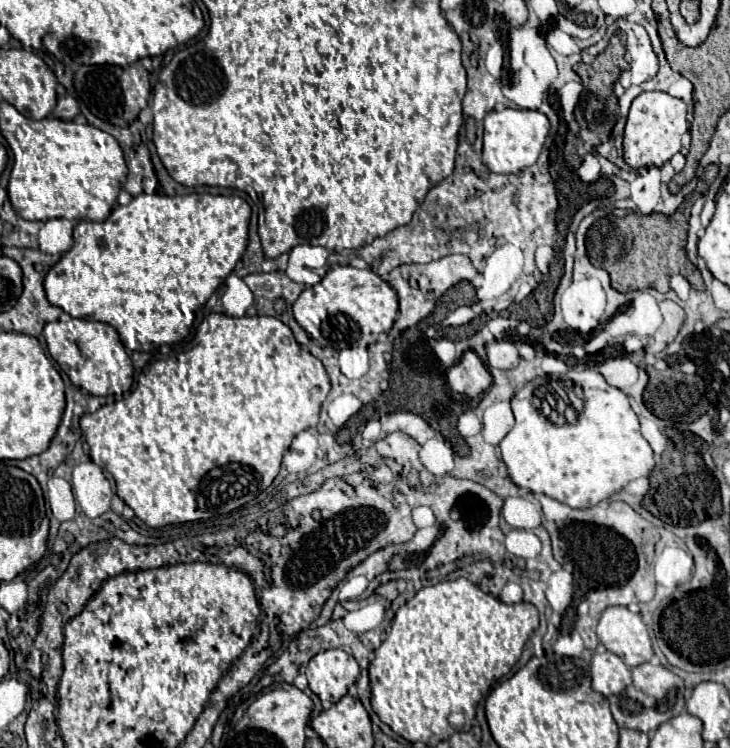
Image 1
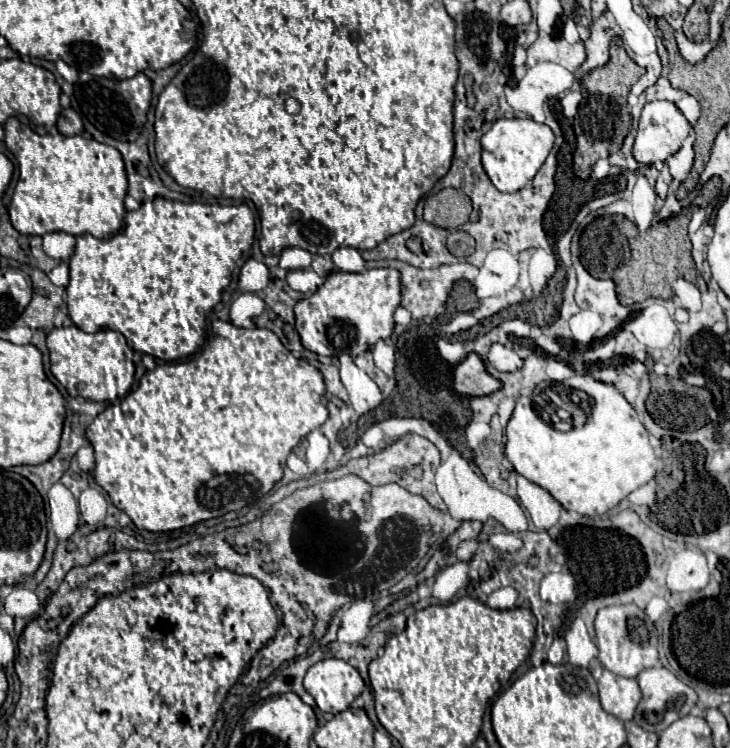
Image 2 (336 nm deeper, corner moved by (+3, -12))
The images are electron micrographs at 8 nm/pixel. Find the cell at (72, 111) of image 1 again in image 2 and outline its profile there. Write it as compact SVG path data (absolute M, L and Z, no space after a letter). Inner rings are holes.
M68 108L68 110L62 110L60 118L58 118L58 130L64 134L64 136L76 136L76 134L82 134L84 132L84 126L82 126L82 118L76 110Z

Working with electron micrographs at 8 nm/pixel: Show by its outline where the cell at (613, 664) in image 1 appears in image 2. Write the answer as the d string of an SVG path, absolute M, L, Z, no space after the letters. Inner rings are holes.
M604 670L602 678L598 680L598 692L600 692L602 708L624 722L632 720L634 710L642 698L642 692L636 680L620 678L610 670Z

